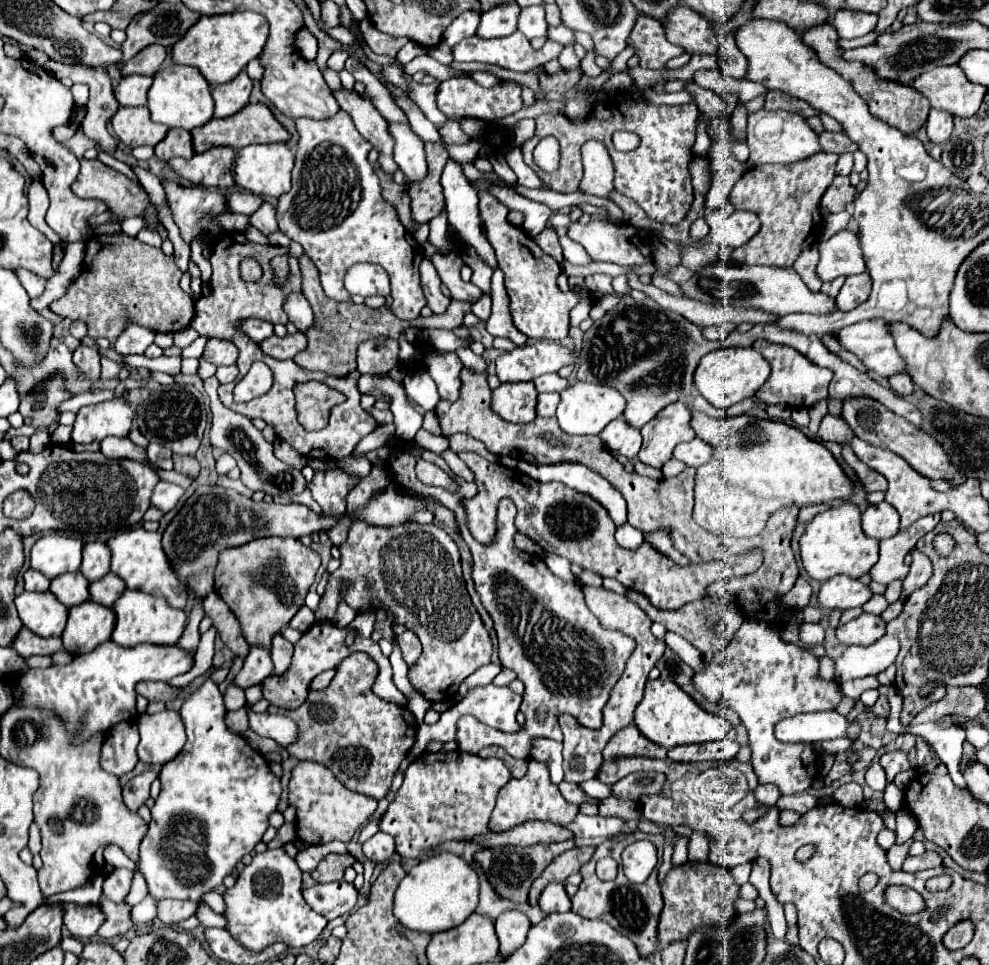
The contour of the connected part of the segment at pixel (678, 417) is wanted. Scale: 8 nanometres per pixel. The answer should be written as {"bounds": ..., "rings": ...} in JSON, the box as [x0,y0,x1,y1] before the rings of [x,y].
{"bounds":[638,401,696,469],"rings":[[[682,401],[662,409],[662,413],[658,413],[658,417],[654,417],[654,421],[642,429],[644,443],[638,459],[650,467],[662,469],[680,441],[692,441],[696,437],[690,419],[692,415]]]}

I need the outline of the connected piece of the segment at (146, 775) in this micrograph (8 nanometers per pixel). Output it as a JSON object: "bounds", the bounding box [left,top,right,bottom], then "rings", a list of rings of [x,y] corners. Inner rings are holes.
{"bounds":[124,771,158,813],"rings":[[[144,771],[140,775],[136,775],[126,787],[124,787],[124,803],[126,807],[136,813],[142,805],[146,805],[146,801],[150,799],[150,785],[158,775],[154,771]]]}

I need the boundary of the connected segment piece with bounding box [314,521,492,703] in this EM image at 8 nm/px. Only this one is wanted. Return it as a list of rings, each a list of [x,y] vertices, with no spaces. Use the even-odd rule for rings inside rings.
[[[358,521],[350,527],[346,543],[340,545],[340,561],[342,561],[340,569],[330,573],[324,595],[318,603],[318,609],[314,611],[316,621],[332,621],[334,611],[344,597],[356,613],[370,613],[382,609],[386,613],[386,621],[396,621],[406,629],[412,629],[420,637],[424,651],[418,663],[414,665],[414,669],[412,667],[408,669],[408,679],[424,699],[432,703],[452,701],[456,697],[456,689],[460,681],[470,673],[474,673],[478,667],[490,663],[490,655],[492,655],[490,635],[466,591],[466,583],[462,579],[462,569],[460,569],[458,547],[444,529],[436,527],[434,523],[374,527],[374,525],[366,525],[366,521]],[[342,579],[352,581],[348,593],[344,595],[342,595]]]

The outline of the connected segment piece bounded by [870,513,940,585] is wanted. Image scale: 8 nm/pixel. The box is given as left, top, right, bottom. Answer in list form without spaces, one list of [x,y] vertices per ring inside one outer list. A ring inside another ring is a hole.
[[[926,515],[918,521],[914,521],[906,531],[896,533],[890,539],[880,541],[880,559],[870,571],[872,581],[878,581],[882,585],[888,585],[894,579],[904,579],[908,573],[908,567],[904,565],[904,555],[916,545],[916,541],[932,531],[940,521],[940,515]]]

